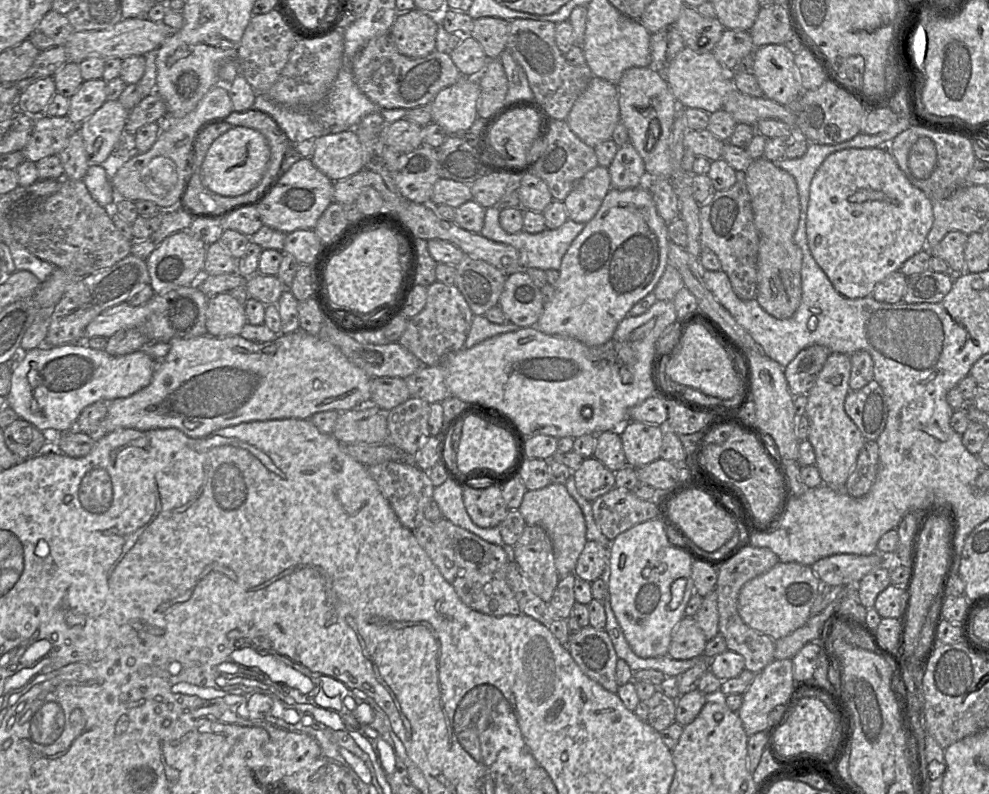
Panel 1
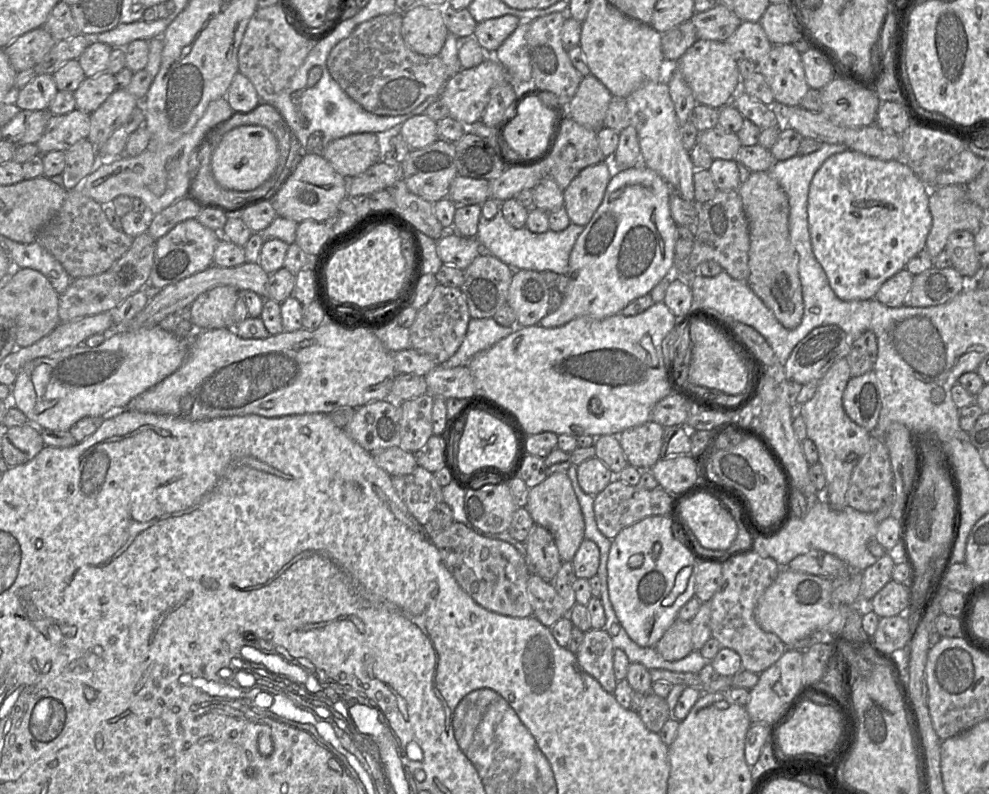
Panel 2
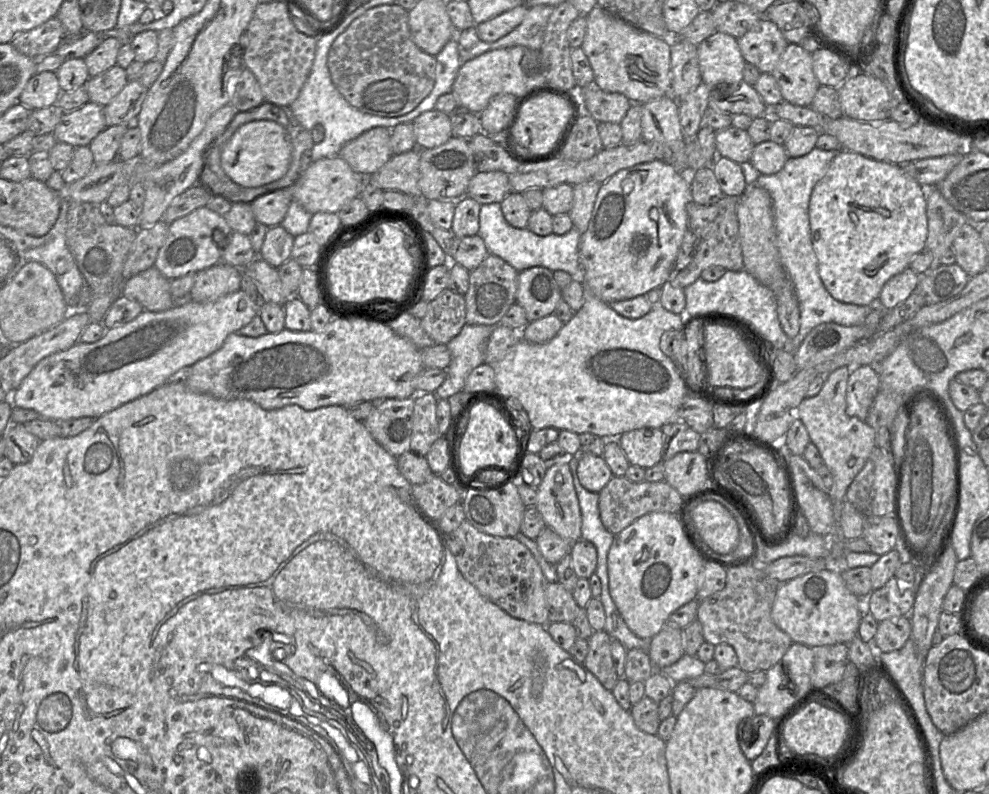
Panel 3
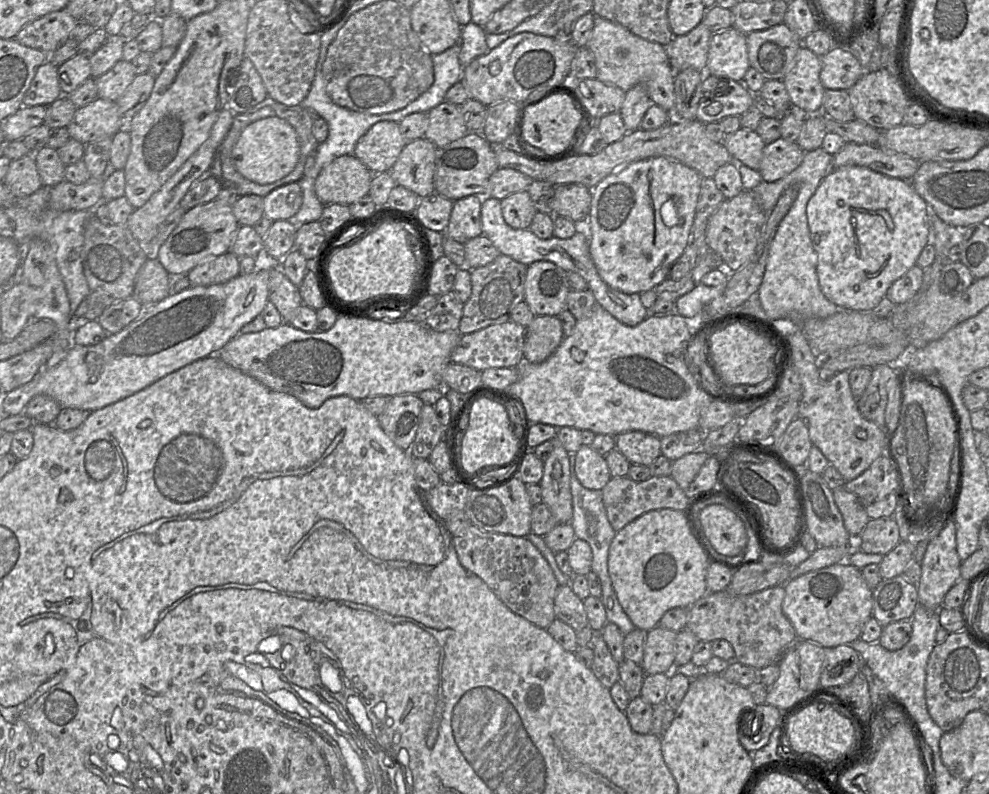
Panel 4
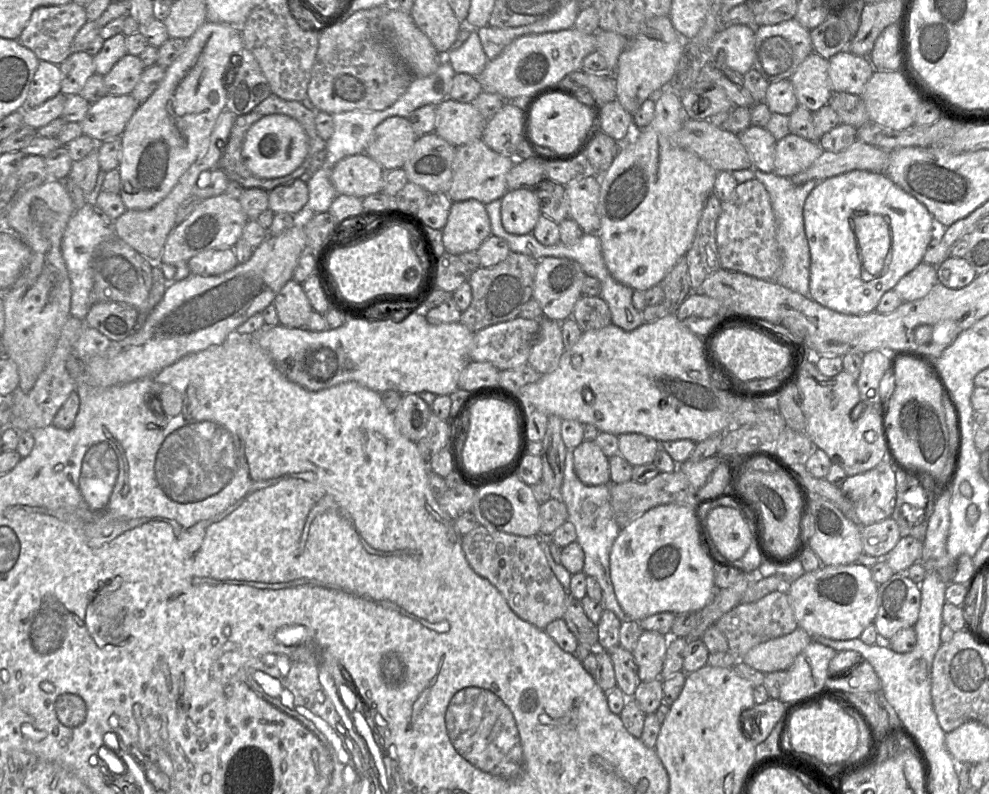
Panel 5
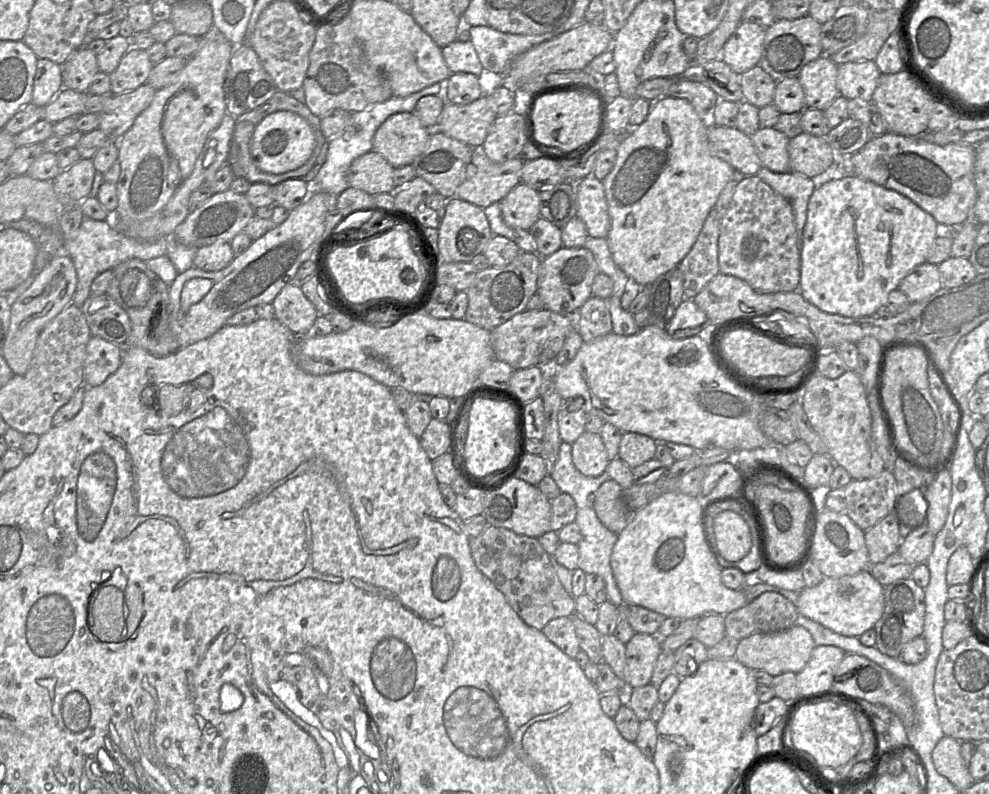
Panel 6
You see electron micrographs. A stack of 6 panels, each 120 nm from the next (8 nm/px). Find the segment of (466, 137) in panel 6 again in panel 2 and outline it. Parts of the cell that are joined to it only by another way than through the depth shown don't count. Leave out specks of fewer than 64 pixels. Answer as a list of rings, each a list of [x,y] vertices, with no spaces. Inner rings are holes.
[[[422,113],[401,124],[400,134],[410,150],[426,147],[438,140],[436,122]]]

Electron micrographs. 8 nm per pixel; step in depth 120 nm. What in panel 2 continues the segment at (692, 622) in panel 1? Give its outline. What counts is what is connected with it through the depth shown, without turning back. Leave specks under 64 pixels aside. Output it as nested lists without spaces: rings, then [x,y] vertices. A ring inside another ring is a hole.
[[[676,618],[657,642],[655,649],[667,661],[686,657],[693,651],[690,621]]]

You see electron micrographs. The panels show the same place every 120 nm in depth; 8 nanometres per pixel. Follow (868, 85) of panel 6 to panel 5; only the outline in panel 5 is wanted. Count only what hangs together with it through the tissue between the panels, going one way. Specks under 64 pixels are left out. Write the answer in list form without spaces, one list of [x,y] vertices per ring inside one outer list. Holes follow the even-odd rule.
[[[844,50],[829,59],[829,78],[833,92],[862,94],[874,67],[863,56]]]

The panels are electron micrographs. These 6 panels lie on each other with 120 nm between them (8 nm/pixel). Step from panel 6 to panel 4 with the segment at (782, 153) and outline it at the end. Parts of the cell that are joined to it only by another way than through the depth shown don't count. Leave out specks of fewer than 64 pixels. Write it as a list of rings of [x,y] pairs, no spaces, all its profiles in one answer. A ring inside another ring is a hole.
[[[740,128],[734,133],[726,134],[722,143],[734,162],[759,171],[766,144],[756,131]]]

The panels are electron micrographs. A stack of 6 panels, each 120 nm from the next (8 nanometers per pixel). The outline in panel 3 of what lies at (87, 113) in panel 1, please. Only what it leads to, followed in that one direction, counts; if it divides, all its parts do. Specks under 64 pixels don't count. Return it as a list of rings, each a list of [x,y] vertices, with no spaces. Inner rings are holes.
[[[115,65],[104,73],[90,77],[85,84],[89,102],[106,106],[128,83],[126,69]]]

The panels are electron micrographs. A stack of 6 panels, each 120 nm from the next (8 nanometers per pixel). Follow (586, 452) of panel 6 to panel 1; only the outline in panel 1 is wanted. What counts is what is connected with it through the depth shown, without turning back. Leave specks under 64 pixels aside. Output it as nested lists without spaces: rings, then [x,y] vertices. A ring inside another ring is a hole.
[[[595,457],[585,458],[579,468],[572,472],[577,490],[584,498],[589,501],[594,501],[616,486],[615,472],[608,469]]]

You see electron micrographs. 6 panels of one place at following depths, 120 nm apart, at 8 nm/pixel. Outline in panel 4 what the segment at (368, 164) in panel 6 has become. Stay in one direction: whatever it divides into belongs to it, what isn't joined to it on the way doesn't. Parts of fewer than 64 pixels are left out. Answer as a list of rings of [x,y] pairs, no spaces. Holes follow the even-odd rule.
[[[343,155],[323,167],[315,181],[315,193],[324,204],[351,205],[368,195],[373,173],[354,155]]]

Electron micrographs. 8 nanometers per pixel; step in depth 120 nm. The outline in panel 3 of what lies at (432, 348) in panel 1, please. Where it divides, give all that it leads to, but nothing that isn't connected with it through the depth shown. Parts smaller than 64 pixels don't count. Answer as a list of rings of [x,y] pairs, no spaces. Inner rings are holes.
[[[447,288],[428,303],[421,326],[435,344],[448,344],[466,324],[465,297]]]

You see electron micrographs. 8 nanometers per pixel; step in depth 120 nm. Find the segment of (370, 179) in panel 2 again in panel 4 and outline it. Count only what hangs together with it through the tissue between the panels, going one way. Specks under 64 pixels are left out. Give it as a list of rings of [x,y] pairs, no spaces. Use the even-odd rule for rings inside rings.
[[[425,138],[407,142],[389,171],[396,185],[401,185],[420,198],[433,192],[437,147]]]

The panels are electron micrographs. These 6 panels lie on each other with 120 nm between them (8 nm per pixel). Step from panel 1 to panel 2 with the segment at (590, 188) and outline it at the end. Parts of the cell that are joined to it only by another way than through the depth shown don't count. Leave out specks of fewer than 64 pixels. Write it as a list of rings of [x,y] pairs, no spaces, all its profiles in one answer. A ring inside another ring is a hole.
[[[604,160],[581,170],[564,190],[564,207],[571,223],[586,226],[600,206],[614,173],[611,161]]]

